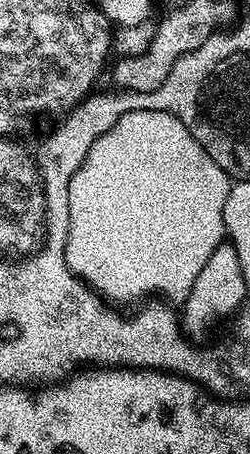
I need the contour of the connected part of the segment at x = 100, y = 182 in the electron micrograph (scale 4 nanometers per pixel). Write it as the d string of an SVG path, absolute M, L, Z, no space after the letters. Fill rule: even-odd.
M150 108L129 112L125 116L121 116L121 120L111 123L109 129L104 130L102 136L89 148L89 152L84 156L77 172L73 172L73 176L68 179L69 190L65 192L65 214L68 214L67 243L61 246L67 266L75 273L80 283L86 284L100 299L106 300L108 303L139 301L142 303L147 300L142 300L142 298L147 298L150 294L160 294L164 298L160 298L164 303L182 304L189 296L194 280L200 275L205 260L212 255L219 243L224 241L223 213L225 212L226 197L229 196L232 185L232 175L226 174L217 164L217 160L213 160L213 156L209 156L209 152L205 152L205 148L201 144L197 144L197 140L189 132L189 128L185 128L182 118L173 116L164 110Z

